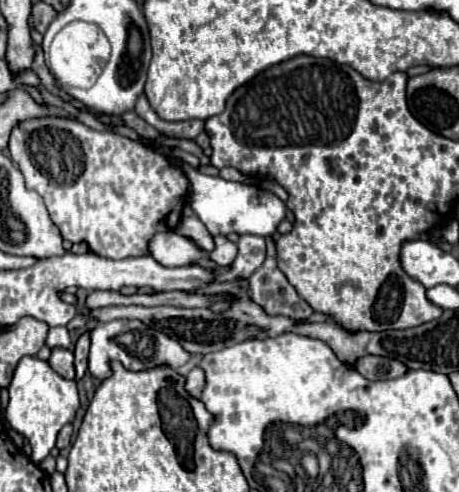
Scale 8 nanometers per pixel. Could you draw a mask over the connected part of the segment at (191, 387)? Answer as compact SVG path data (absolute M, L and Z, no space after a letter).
M193 368L189 374L187 374L187 392L195 398L201 396L201 392L205 390L205 372L201 368Z

